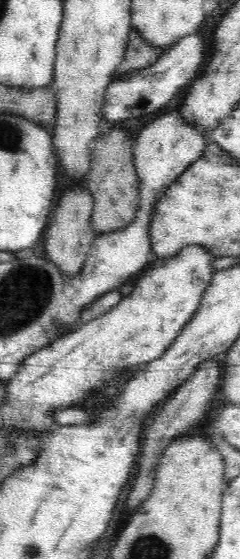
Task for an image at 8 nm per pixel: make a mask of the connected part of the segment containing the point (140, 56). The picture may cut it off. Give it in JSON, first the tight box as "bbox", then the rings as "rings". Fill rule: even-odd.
{"bbox":[115,29,165,77],"rings":[[[133,29],[129,35],[129,43],[126,49],[126,55],[122,63],[118,65],[115,71],[115,77],[126,75],[126,73],[134,73],[138,69],[144,69],[149,65],[154,65],[156,60],[165,51],[160,48],[154,48],[139,36],[139,33]]]}

